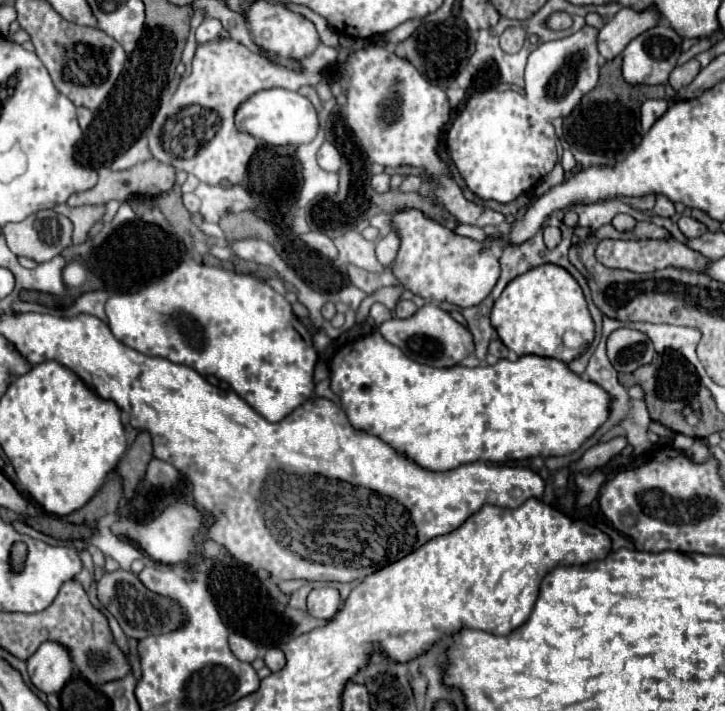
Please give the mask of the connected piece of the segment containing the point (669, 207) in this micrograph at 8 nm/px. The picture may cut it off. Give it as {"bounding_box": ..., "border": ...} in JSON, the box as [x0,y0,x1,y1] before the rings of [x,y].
{"bounding_box":[655,196,675,218],"border":[[[659,196],[657,204],[655,204],[655,214],[661,216],[661,218],[671,218],[675,214],[673,202],[669,202],[665,196]]]}

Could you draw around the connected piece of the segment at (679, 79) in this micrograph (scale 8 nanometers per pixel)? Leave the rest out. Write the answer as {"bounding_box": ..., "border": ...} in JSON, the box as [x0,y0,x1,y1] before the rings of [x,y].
{"bounding_box":[669,58,701,90],"border":[[[691,58],[689,62],[677,66],[677,68],[671,72],[669,84],[673,86],[673,90],[681,90],[681,88],[685,88],[685,86],[699,74],[699,70],[701,70],[699,62],[697,62],[695,58]]]}

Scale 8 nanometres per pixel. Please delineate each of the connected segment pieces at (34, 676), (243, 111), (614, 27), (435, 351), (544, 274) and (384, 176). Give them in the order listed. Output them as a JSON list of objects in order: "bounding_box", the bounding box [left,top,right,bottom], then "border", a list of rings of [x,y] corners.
[{"bounding_box":[27,640,73,694],"border":[[[47,640],[27,660],[27,670],[29,670],[31,682],[39,690],[53,694],[53,692],[59,692],[65,686],[65,682],[71,678],[73,660],[67,646]]]},{"bounding_box":[235,88,319,146],"border":[[[269,88],[255,92],[237,108],[235,126],[237,130],[265,142],[267,146],[299,146],[315,138],[319,120],[313,104],[299,92],[291,92],[285,88]]]},{"bounding_box":[599,8,661,60],"border":[[[621,8],[611,20],[605,22],[605,26],[599,32],[599,52],[605,60],[615,58],[623,52],[623,48],[645,30],[653,28],[661,20],[661,14],[655,8],[647,10],[633,10],[633,8]]]},{"bounding_box":[379,304,475,368],"border":[[[425,304],[423,308],[419,308],[419,312],[415,312],[415,316],[405,318],[405,320],[391,318],[379,326],[379,332],[383,334],[387,342],[399,346],[409,358],[435,366],[435,368],[455,366],[463,362],[475,350],[469,328],[459,324],[447,310],[443,310],[437,304]]]},{"bounding_box":[491,264,595,364],"border":[[[555,264],[531,268],[529,272],[511,280],[493,304],[491,324],[497,330],[501,342],[519,356],[537,354],[561,360],[565,364],[579,354],[579,350],[571,350],[563,344],[565,330],[577,330],[587,344],[591,344],[595,336],[595,324],[587,310],[583,290],[565,268]]]},{"bounding_box":[371,172,391,192],"border":[[[381,172],[381,174],[375,174],[371,178],[371,186],[377,190],[377,192],[387,192],[389,190],[389,182],[391,182],[391,176],[387,172]]]}]

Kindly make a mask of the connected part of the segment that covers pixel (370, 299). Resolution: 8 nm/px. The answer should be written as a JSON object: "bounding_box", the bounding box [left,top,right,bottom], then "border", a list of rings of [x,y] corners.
{"bounding_box":[357,284,407,322],"border":[[[397,284],[397,286],[389,286],[389,288],[385,288],[385,290],[379,290],[379,292],[367,296],[367,298],[361,302],[361,308],[359,308],[359,312],[357,312],[357,322],[363,322],[363,320],[367,318],[367,310],[369,310],[371,304],[375,304],[375,302],[391,304],[391,310],[393,310],[393,308],[397,306],[397,302],[399,302],[399,298],[403,296],[405,290],[407,290],[405,286]]]}

